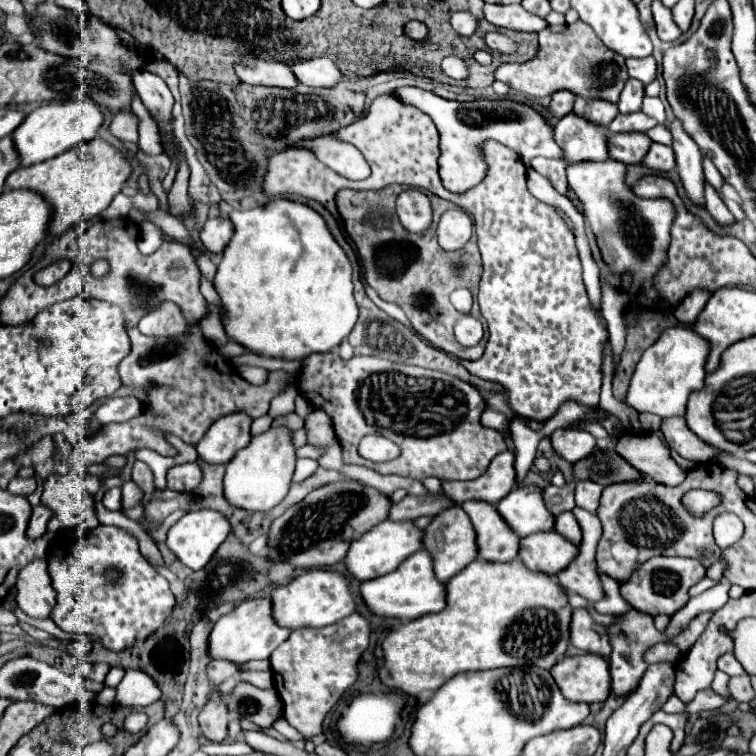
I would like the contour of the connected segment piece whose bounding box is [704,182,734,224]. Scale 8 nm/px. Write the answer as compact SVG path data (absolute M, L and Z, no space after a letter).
M706 182L704 186L704 196L706 196L706 208L708 212L720 222L720 224L728 224L728 222L734 222L734 216L728 212L728 208L722 204L720 196L716 194L716 190Z

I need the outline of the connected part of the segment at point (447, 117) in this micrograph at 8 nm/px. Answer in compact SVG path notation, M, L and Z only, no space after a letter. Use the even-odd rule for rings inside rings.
M412 86L396 88L392 94L400 96L400 100L412 104L414 108L420 108L424 114L428 114L434 120L440 132L440 160L438 160L440 178L450 192L466 192L486 176L488 165L480 149L486 138L494 138L504 146L508 146L510 150L514 150L524 160L524 164L528 164L536 156L564 160L562 148L556 144L556 140L552 140L554 126L544 118L542 112L538 112L536 108L524 102L516 102L508 98L456 102Z

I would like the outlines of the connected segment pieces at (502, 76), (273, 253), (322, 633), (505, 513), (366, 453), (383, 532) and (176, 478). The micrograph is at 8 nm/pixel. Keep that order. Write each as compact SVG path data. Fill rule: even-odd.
M582 20L574 24L562 24L562 26L546 26L542 32L538 32L538 54L528 62L506 62L496 68L494 78L508 82L512 88L526 92L528 96L546 96L560 88L572 90L576 96L598 96L610 102L618 102L618 96L624 88L624 82L628 80L628 72L624 66L624 58L612 50L608 50L600 38L584 24ZM606 64L616 66L616 74L610 82L602 78L602 68Z
M276 198L248 212L236 212L224 201L219 202L219 209L228 212L234 224L234 236L214 276L214 288L222 308L222 326L228 338L250 352L280 360L304 360L314 352L338 348L358 318L358 306L352 294L350 260L332 238L324 218L306 204L284 198Z
M360 614L324 628L300 628L276 648L270 656L274 672L274 688L284 702L286 720L304 736L310 738L322 732L322 720L340 700L340 696L356 682L356 666L362 652L368 648L370 624Z
M514 486L510 494L498 502L496 510L520 538L554 528L554 516L546 510L542 492L536 486Z
M366 436L360 442L360 454L372 462L384 462L398 456L398 446L382 436Z
M384 520L382 524L372 526L362 538L358 538L350 544L350 550L344 558L344 566L350 572L350 576L356 578L358 582L374 580L378 576L392 572L402 560L406 560L410 554L418 552L420 548L422 548L422 530L416 528L410 520L406 520L406 522Z
M196 462L192 464L180 464L168 470L166 476L166 486L176 492L190 492L194 490L202 480L202 472Z

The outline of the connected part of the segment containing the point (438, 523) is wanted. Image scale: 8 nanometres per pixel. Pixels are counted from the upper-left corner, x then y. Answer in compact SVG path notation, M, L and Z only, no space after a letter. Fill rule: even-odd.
M458 504L446 508L446 512L436 514L432 522L426 526L424 550L430 552L434 560L434 572L440 582L448 582L454 574L458 574L466 564L470 564L476 558L476 532L472 528L468 514Z

